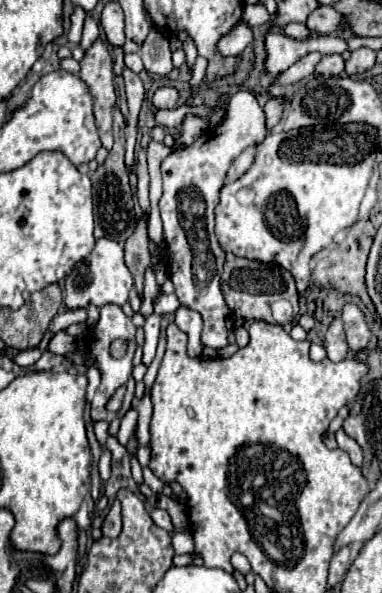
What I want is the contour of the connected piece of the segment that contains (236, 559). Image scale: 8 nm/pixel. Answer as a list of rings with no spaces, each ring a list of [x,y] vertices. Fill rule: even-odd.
[[[234,553],[231,557],[231,564],[242,575],[248,575],[250,573],[250,563],[248,563],[248,559],[242,553]]]

